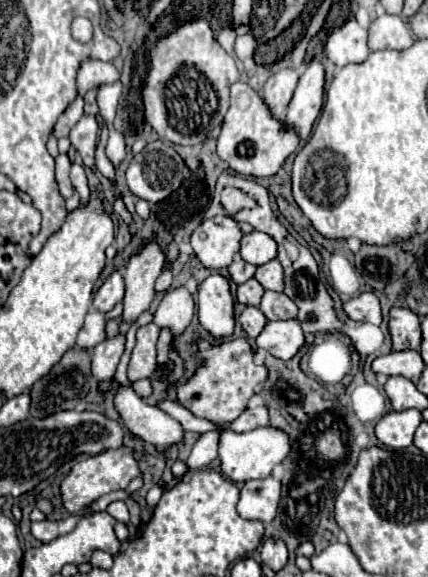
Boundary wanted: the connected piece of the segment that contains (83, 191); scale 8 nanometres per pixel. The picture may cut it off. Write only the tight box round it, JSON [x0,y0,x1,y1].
[70,164,90,208]

